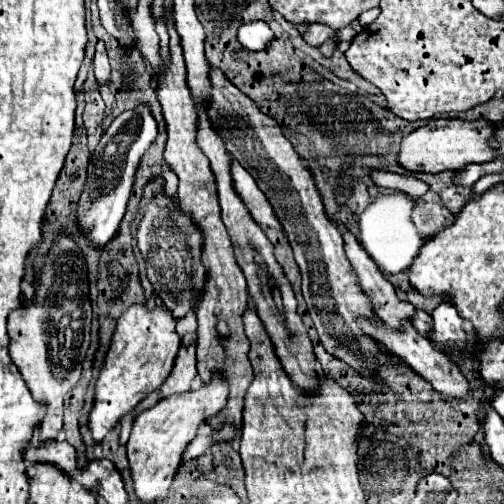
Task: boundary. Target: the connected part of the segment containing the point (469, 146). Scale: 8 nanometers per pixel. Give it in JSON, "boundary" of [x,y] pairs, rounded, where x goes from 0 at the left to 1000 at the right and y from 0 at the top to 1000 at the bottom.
{"boundary":[[[855,236],[847,248],[823,256],[796,280],[788,323],[815,343],[875,343],[911,339],[927,323],[966,323],[986,304],[970,296],[970,272],[978,272],[982,248],[962,236],[919,240],[919,236]]]}

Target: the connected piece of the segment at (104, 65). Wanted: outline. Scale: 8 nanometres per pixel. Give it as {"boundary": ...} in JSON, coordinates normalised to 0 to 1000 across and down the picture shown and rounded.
{"boundary":[[[192,81],[188,93],[188,113],[185,113],[185,141],[196,165],[208,165],[216,157],[220,133],[216,133],[216,117],[212,117],[212,101],[208,101],[208,85]]]}

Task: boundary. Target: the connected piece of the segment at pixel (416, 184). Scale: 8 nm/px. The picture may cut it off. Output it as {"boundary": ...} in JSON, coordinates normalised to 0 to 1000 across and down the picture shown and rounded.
{"boundary":[[[744,339],[740,343],[740,359],[752,371],[772,371],[772,375],[784,375],[784,379],[800,379],[800,383],[808,383],[815,391],[835,391],[851,375],[851,367],[831,359],[827,351],[784,347],[784,343],[768,343],[768,339]]]}

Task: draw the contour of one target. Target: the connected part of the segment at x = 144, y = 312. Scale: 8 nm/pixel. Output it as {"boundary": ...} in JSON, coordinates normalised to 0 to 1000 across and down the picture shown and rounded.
{"boundary":[[[260,605],[236,629],[196,752],[188,760],[185,812],[173,831],[188,883],[208,871],[208,863],[240,835],[248,819],[256,819],[296,780],[315,772],[327,748],[335,748],[351,692],[359,685],[347,641],[351,637],[323,605],[312,605],[304,617],[296,617],[292,605]]]}

